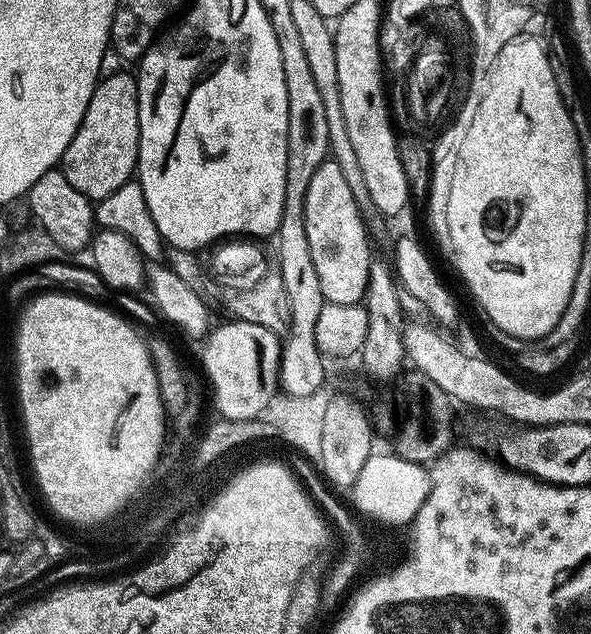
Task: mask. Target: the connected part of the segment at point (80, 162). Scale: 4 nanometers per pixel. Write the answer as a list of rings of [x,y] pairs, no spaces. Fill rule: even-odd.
[[[124,70],[115,72],[115,74],[110,78],[100,80],[99,83],[97,83],[96,89],[92,91],[92,97],[88,103],[86,114],[80,123],[80,129],[74,134],[74,138],[70,142],[70,146],[66,149],[62,157],[62,171],[64,177],[66,177],[70,182],[70,186],[74,186],[79,190],[79,192],[81,192],[82,195],[89,197],[96,202],[103,200],[104,197],[109,196],[109,194],[111,194],[114,190],[121,188],[123,184],[129,183],[131,176],[128,175],[130,175],[131,172],[133,175],[138,168],[138,153],[140,151],[140,104],[136,101],[136,76],[132,74],[127,76],[126,72],[127,71]]]

